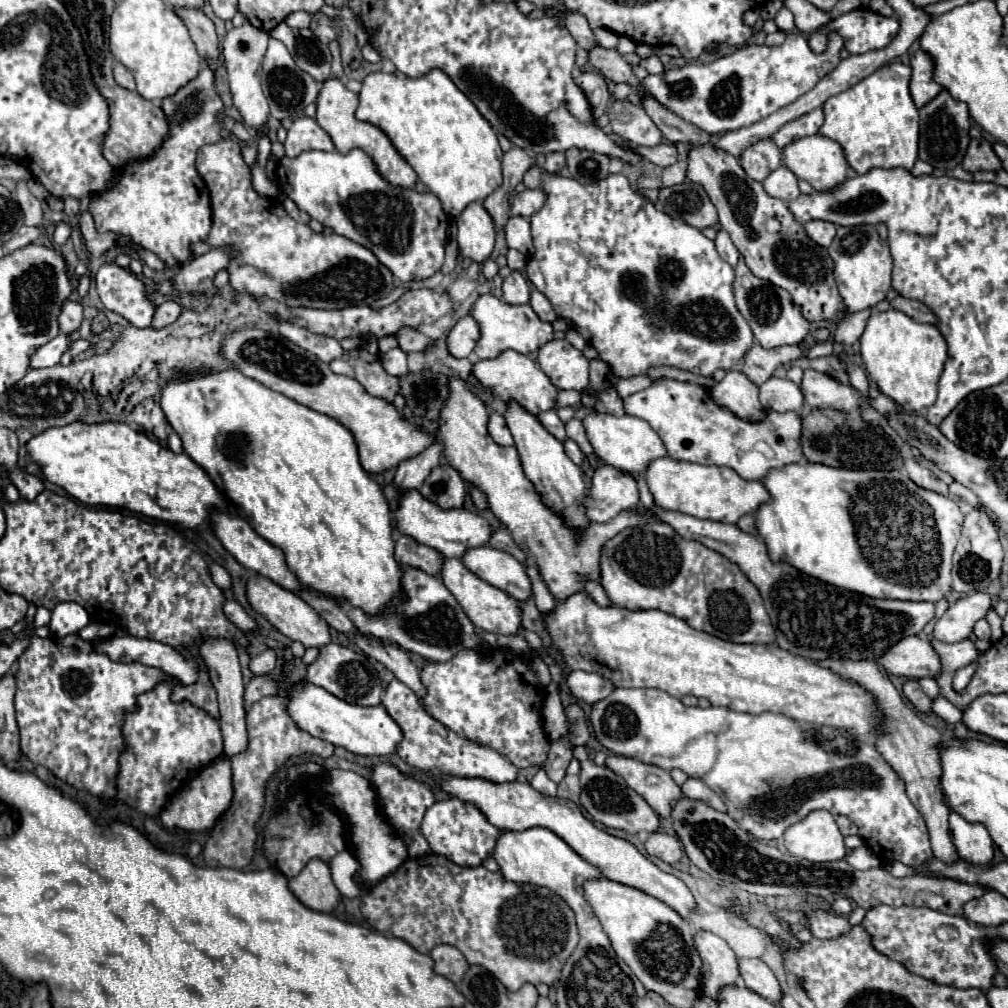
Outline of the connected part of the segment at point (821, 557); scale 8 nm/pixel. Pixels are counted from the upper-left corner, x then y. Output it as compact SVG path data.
M790 463L782 469L770 469L766 477L762 479L762 485L770 493L770 501L762 503L756 511L756 527L758 535L764 539L770 559L790 563L792 567L798 567L798 571L806 575L814 575L816 579L822 579L824 583L830 583L840 589L848 589L860 595L868 597L880 597L880 599L900 599L900 601L940 601L950 593L950 569L952 569L952 553L958 541L958 535L962 531L964 515L958 507L958 503L952 497L938 495L934 491L918 487L906 473L902 471L880 471L880 469L834 469L820 463Z

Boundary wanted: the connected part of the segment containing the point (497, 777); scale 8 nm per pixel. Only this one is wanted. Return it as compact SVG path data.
M394 679L388 685L388 689L382 697L382 705L386 707L390 717L404 731L404 739L398 745L398 755L410 767L420 769L420 771L430 773L430 775L444 775L444 777L478 777L478 779L486 779L492 783L516 781L518 767L514 767L504 755L496 753L494 749L478 745L478 743L468 741L468 739L462 739L454 731L440 725L436 719L432 719L424 711L416 693L410 687L406 687L402 681Z

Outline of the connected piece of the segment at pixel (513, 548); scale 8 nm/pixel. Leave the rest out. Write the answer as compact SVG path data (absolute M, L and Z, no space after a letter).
M500 527L498 531L494 531L494 535L492 535L492 539L490 539L488 545L494 547L494 549L502 549L502 551L514 555L518 561L526 563L526 553L524 553L516 543L514 543L514 539L512 539L510 533L506 531L506 527Z

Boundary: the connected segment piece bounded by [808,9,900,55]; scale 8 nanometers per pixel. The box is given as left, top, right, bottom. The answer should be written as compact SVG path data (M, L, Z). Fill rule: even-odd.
M854 9L834 21L830 21L820 31L812 33L808 43L820 53L826 49L828 31L836 31L844 39L844 47L848 53L868 53L874 49L884 49L898 33L900 23L894 17L876 17L870 9Z

